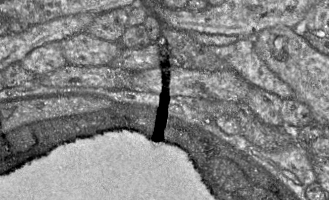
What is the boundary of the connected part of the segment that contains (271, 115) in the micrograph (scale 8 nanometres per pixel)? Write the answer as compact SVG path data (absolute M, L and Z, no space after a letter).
M251 87L244 104L263 123L283 127L281 105L283 99L258 87Z

